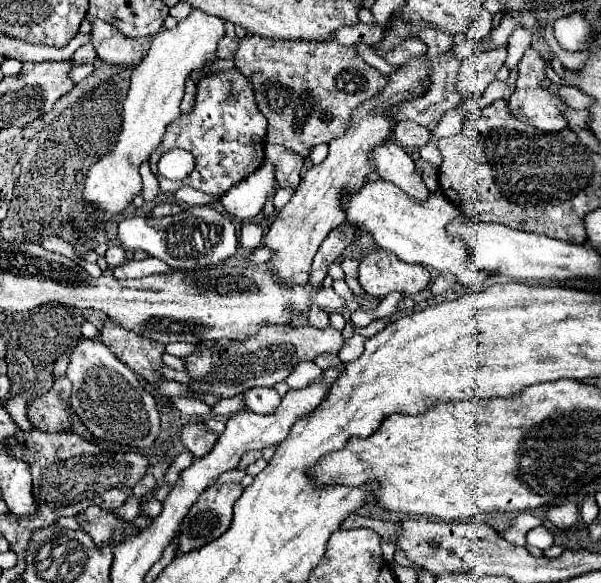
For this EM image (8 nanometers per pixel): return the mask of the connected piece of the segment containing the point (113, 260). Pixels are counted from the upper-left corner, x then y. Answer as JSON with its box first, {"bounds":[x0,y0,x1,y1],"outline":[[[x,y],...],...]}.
{"bounds":[105,246,127,266],"outline":[[[111,246],[107,250],[107,254],[105,254],[105,260],[107,260],[109,266],[119,266],[119,264],[123,264],[127,260],[127,254],[125,254],[125,250],[121,246]]]}

